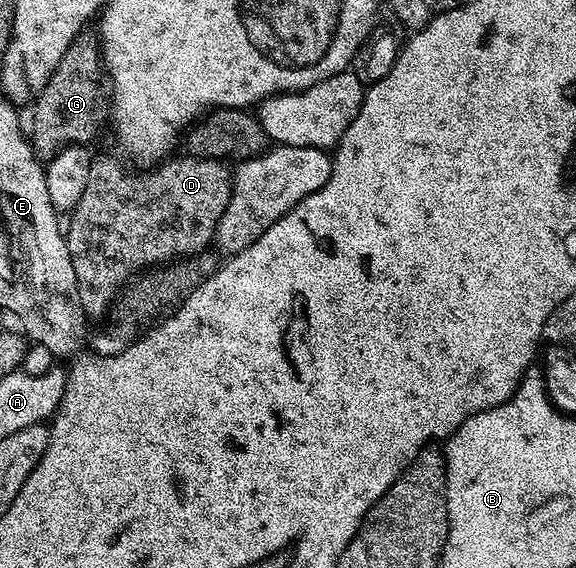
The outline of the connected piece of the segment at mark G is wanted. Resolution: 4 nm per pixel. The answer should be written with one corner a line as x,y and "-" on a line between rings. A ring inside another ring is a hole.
86,30
80,32
75,38
75,42
71,42
71,46
67,50
67,54
63,54
63,62
59,62
59,66
55,66
55,74
51,74
51,78
47,82
47,86
36,93
35,99
32,101
31,109
33,108
33,136
31,132
31,143
34,152
42,161
48,162
58,151
72,145
74,142
89,142
93,135
97,132
97,123
101,120
101,80
103,84
103,61
101,58
101,45
98,37
91,34
92,31

